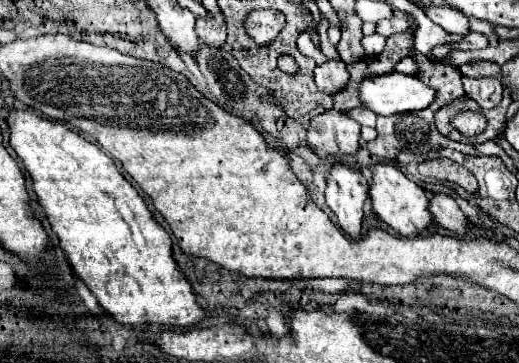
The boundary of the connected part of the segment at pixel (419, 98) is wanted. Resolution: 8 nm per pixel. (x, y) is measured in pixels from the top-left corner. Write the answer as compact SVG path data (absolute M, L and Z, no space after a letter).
M397 72L371 76L359 84L361 104L379 116L421 110L427 108L433 98L433 88L425 86L415 76L405 76Z

